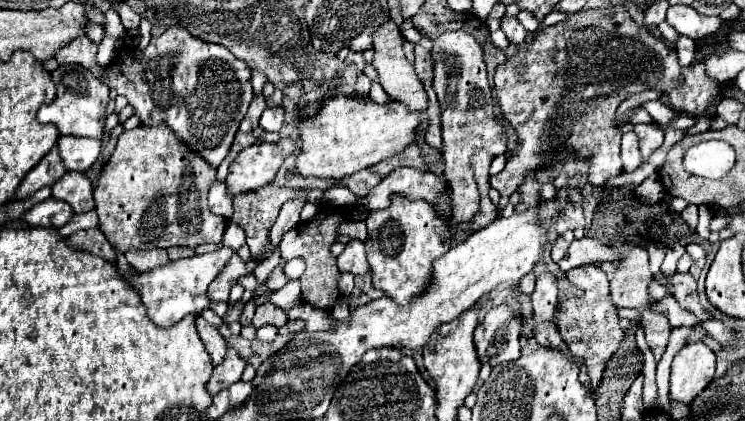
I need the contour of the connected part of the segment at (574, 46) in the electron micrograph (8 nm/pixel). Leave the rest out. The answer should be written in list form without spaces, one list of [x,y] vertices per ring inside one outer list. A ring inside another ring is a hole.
[[[614,6],[610,14],[588,10],[576,16],[572,14],[554,26],[538,26],[532,44],[520,48],[494,74],[500,114],[518,132],[518,144],[506,168],[490,178],[490,186],[502,196],[498,214],[508,204],[508,198],[524,184],[526,174],[554,166],[568,156],[590,160],[588,180],[592,186],[602,186],[610,176],[618,176],[622,172],[622,132],[618,130],[616,110],[632,94],[660,88],[668,94],[674,110],[700,116],[716,100],[720,86],[706,78],[704,64],[694,64],[684,70],[684,84],[674,88],[672,80],[680,72],[682,66],[678,64],[676,50],[666,46],[662,38],[652,36],[644,26],[638,26],[624,6]],[[522,62],[528,64],[526,74],[516,72],[516,66]],[[552,152],[570,154],[554,156]]]

